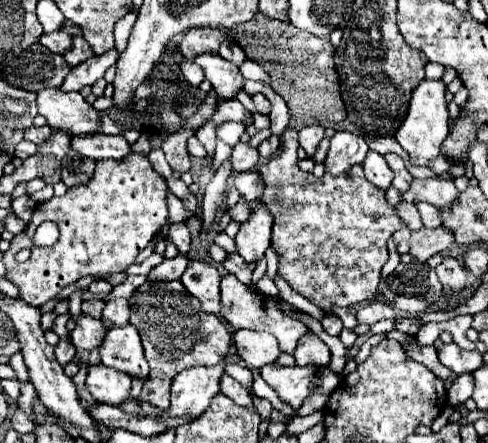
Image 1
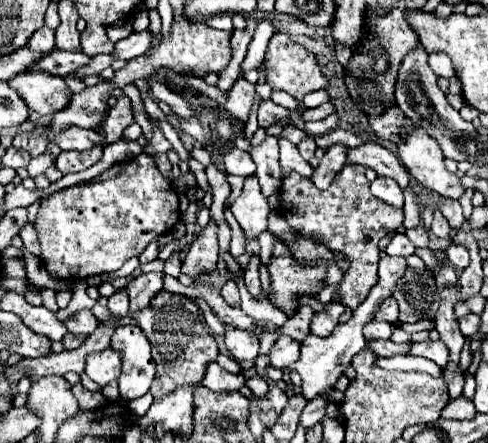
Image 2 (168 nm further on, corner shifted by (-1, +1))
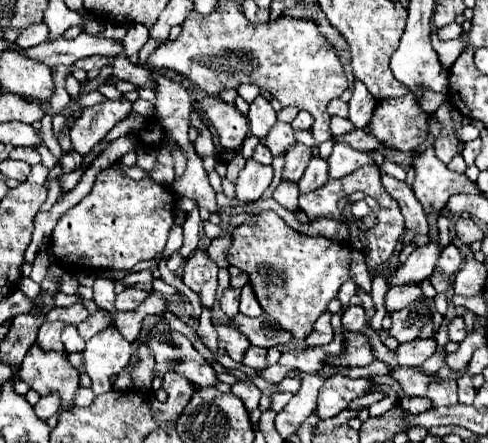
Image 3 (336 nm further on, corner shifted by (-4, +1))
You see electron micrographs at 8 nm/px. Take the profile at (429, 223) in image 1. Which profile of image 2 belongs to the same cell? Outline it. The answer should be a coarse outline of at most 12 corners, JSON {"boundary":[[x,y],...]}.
{"boundary":[[435,211],[431,231],[449,239],[451,227],[441,211]]}

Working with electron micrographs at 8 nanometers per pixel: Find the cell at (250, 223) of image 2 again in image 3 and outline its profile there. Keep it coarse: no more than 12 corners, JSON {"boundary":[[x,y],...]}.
{"boundary":[[248,159],[236,181],[236,197],[260,199],[272,167]]}

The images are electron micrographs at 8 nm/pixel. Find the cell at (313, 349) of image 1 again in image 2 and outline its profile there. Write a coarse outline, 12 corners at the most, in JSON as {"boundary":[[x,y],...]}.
{"boundary":[[287,335],[267,353],[269,367],[283,369],[299,357],[301,343]]}

